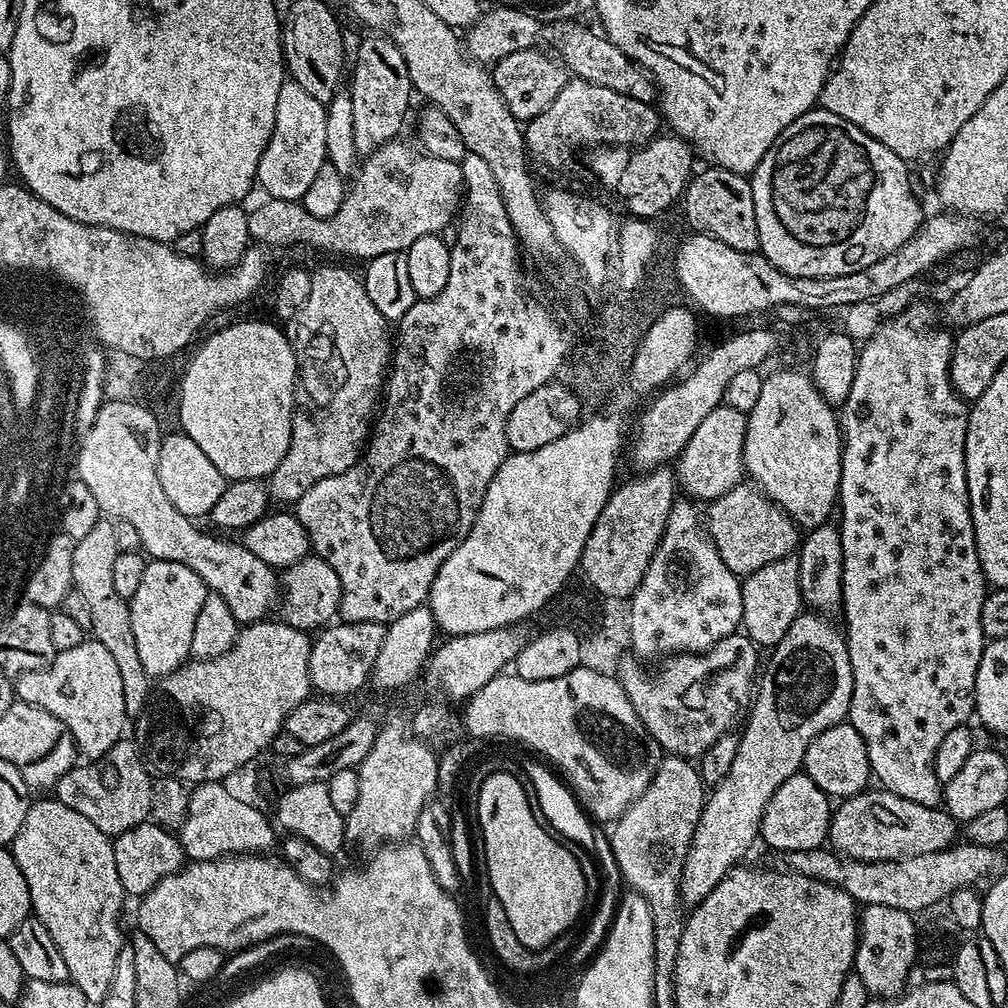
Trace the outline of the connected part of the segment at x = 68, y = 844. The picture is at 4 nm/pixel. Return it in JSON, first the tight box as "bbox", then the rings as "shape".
{"bbox":[10,798,126,1005],"shape":[[[49,798],[29,807],[10,851],[26,878],[35,919],[50,930],[50,938],[66,958],[68,980],[82,990],[89,1005],[102,1003],[112,988],[120,951],[126,948],[126,936],[120,933],[120,907],[126,893],[114,866],[112,840],[90,818]]]}

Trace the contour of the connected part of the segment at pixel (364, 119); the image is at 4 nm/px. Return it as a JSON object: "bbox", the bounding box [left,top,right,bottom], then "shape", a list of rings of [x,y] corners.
{"bbox":[350,34,414,158],"shape":[[[368,34],[356,52],[356,65],[351,65],[350,91],[354,102],[354,142],[356,155],[366,158],[378,150],[378,146],[397,139],[408,116],[408,103],[414,100],[414,89],[402,58],[402,50],[394,46],[389,36]]]}

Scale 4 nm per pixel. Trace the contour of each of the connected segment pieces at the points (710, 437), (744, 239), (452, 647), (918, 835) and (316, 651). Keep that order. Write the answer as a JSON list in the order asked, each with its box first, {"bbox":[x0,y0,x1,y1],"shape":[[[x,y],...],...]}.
[{"bbox":[674,403,746,502],"shape":[[[721,403],[698,425],[674,464],[679,491],[693,501],[711,502],[722,498],[745,479],[744,443],[746,442],[745,413]]]},{"bbox":[682,166,760,252],"shape":[[[708,166],[705,172],[697,171],[688,186],[684,190],[682,205],[684,204],[684,216],[688,224],[697,233],[718,238],[718,242],[726,242],[734,250],[743,252],[754,252],[760,247],[758,242],[758,222],[754,214],[754,194],[752,193],[752,182],[747,175],[731,172],[725,168]]]},{"bbox":[426,622,530,701],"shape":[[[521,622],[519,624],[507,624],[505,628],[498,630],[486,630],[478,634],[462,634],[461,636],[448,636],[445,644],[441,643],[433,651],[427,665],[426,677],[432,688],[441,688],[452,700],[467,701],[486,682],[490,682],[495,676],[501,675],[504,668],[515,661],[530,639],[529,625]]]},{"bbox":[826,790,958,862],"shape":[[[865,790],[857,796],[841,799],[835,805],[832,821],[828,823],[826,844],[837,856],[882,862],[942,851],[957,843],[958,821],[943,807],[927,808],[893,792],[872,791]]]},{"bbox":[310,622,385,698],"shape":[[[374,622],[333,623],[312,640],[310,650],[310,682],[324,698],[345,698],[369,683],[378,650],[382,650],[385,625]]]}]

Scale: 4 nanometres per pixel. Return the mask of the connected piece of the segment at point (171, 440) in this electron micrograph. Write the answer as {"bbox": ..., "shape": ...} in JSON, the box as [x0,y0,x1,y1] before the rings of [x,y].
{"bbox":[158,430,225,518],"shape":[[[175,430],[163,437],[160,442],[160,453],[158,454],[158,478],[162,490],[166,490],[166,498],[174,510],[182,510],[182,514],[193,518],[204,518],[214,508],[214,502],[222,498],[222,490],[225,486],[224,475],[206,458],[198,447],[198,442],[190,438],[183,430]]]}

